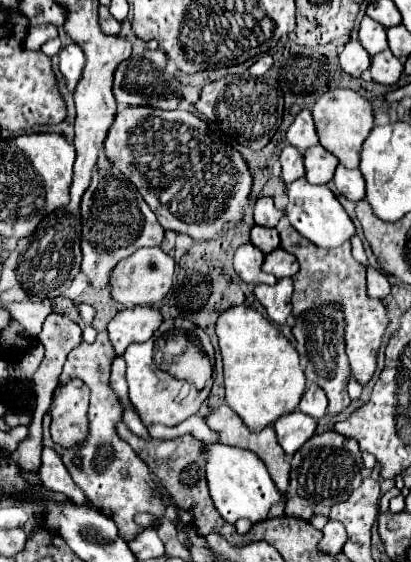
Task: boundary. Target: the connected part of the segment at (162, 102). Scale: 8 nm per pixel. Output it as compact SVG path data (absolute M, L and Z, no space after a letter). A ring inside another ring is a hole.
M161 49L157 51L143 51L141 55L131 55L127 61L123 61L115 73L113 93L117 99L117 105L153 105L159 109L175 109L181 101L177 93L177 81L167 73L167 57Z

